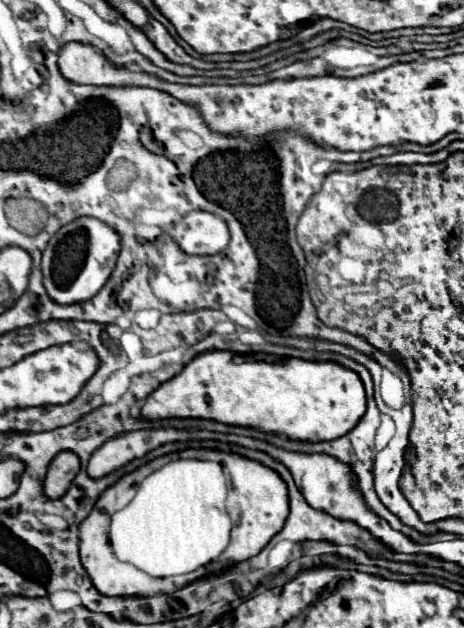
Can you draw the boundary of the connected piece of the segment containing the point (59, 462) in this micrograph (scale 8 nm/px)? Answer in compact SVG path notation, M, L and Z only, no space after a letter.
M71 450L59 452L49 464L47 478L43 482L45 494L49 498L61 498L67 492L67 488L71 486L71 482L77 476L77 472L79 472L79 458L77 458L77 454L71 452Z

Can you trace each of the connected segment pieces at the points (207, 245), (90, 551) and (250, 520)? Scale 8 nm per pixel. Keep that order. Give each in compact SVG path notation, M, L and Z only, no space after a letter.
M195 210L175 224L173 238L189 254L217 254L227 248L231 236L223 218L213 212Z
M93 508L91 514L79 526L79 552L81 552L81 562L83 562L83 566L87 570L87 574L91 576L95 588L101 594L105 594L105 596L157 596L161 592L173 594L175 590L191 584L197 578L203 578L203 574L207 574L205 568L199 568L195 572L181 574L181 576L153 578L153 576L147 576L143 570L135 568L129 562L117 560L117 556L113 554L113 548L109 544L109 520L111 520L113 512L117 512L117 510L121 510L121 508Z
M187 448L187 450L181 450L181 452L173 452L173 454L167 454L167 456L161 456L161 458L155 458L151 462L147 462L145 466L133 470L127 474L127 488L133 488L133 494L135 494L135 488L137 484L147 476L151 474L153 470L165 466L167 462L171 460L177 460L177 458L197 458L197 460L217 460L223 464L225 468L225 476L227 476L227 512L233 520L233 530L231 530L231 542L229 546L225 548L225 554L219 558L219 562L223 564L237 564L237 562L243 562L255 554L259 554L267 542L283 528L287 516L289 516L289 492L287 492L287 484L283 482L283 478L267 468L265 464L257 462L257 460L249 460L245 456L239 456L239 454L233 454L233 452L221 452L221 450L207 450L207 448Z

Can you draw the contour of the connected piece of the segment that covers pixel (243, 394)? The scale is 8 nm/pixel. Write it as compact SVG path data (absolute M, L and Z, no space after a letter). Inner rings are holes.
M209 350L203 354L197 354L183 370L181 374L177 374L175 378L163 382L153 394L147 396L143 408L141 408L141 416L147 420L159 420L159 418L207 418L207 420L217 420L223 424L231 424L231 426L251 426L251 428L259 428L263 432L277 432L277 434L285 434L291 440L335 440L337 436L345 436L345 432L349 432L349 428L353 428L357 424L357 420L361 420L361 416L365 414L365 404L367 404L367 396L365 396L365 388L361 378L357 376L357 372L335 364L335 362L309 362L309 360L301 360L301 358L285 358L285 360L269 360L269 358L257 358L257 356L247 356L247 354L233 354L229 350ZM177 410L181 410L181 416L173 416Z

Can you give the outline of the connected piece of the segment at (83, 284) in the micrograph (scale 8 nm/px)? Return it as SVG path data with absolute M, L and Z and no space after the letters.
M81 216L61 226L59 232L49 240L41 260L43 284L51 300L55 300L57 304L75 304L93 298L111 276L119 250L121 250L119 232L99 218Z

